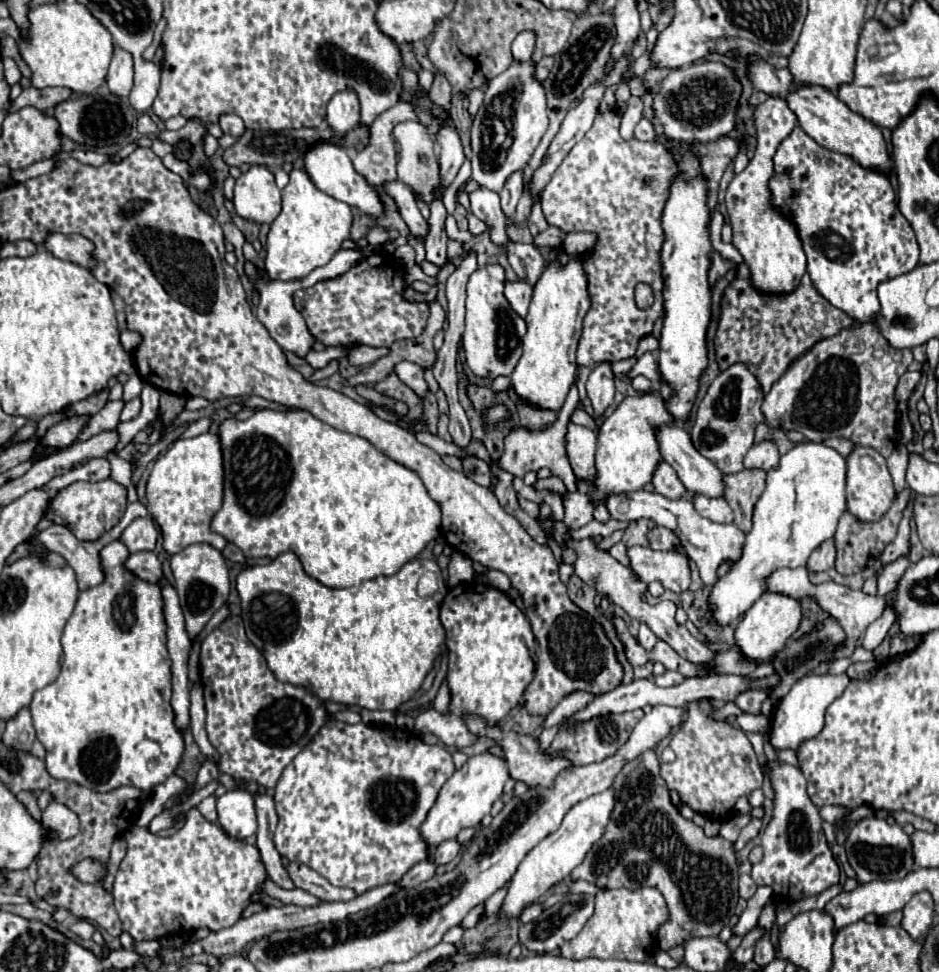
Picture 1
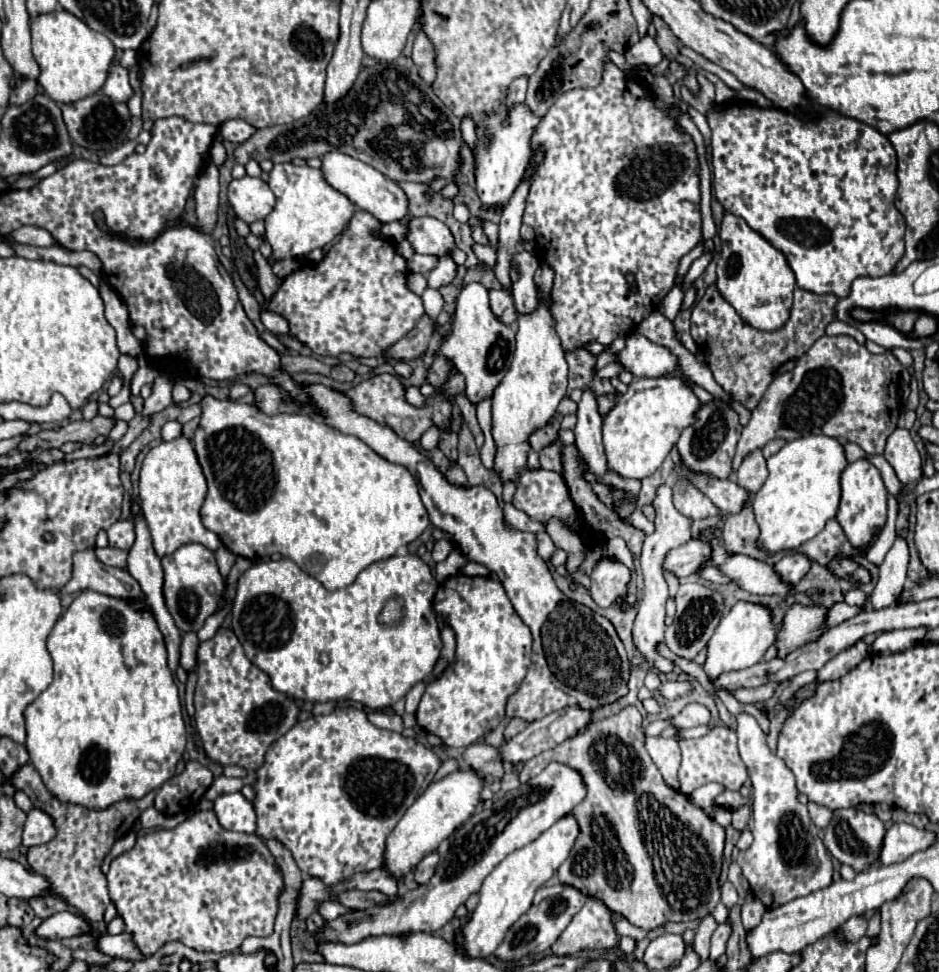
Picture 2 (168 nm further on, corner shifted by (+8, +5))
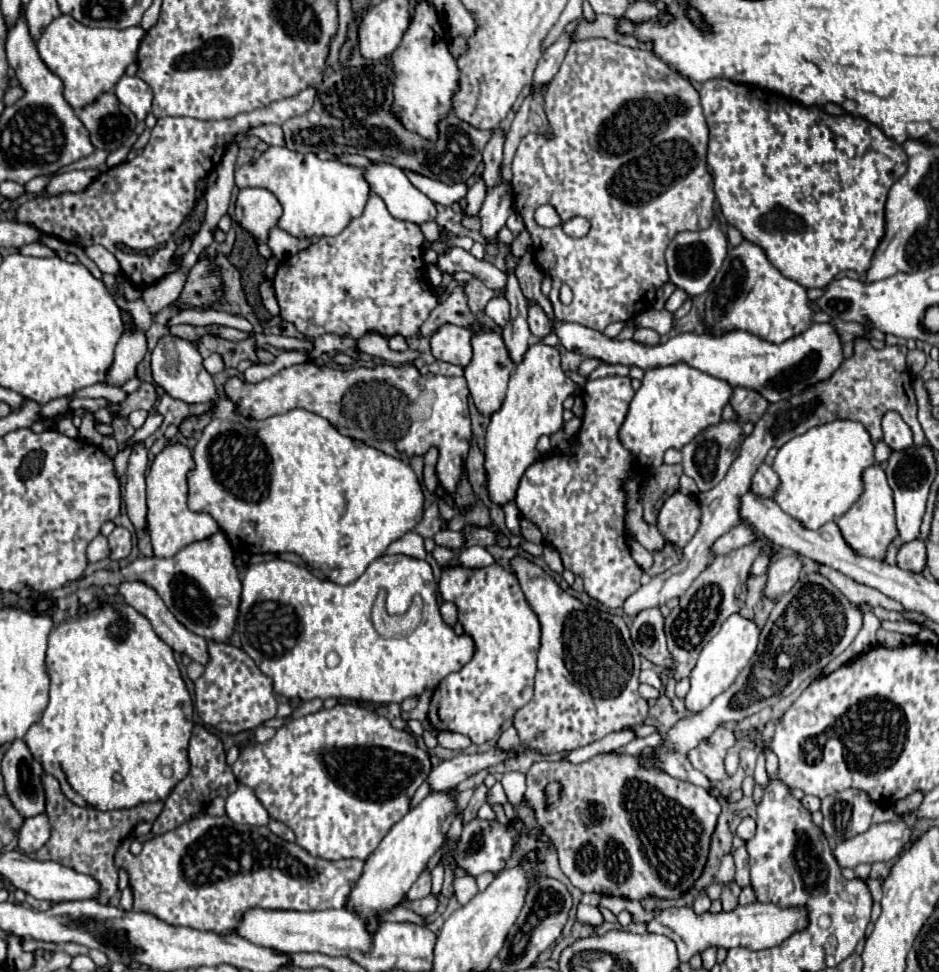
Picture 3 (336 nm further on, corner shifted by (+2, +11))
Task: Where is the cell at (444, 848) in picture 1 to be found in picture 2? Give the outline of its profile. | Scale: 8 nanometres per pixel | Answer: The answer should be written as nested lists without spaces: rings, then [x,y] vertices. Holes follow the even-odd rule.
[[[437,852],[425,856],[425,858],[417,864],[417,868],[415,868],[415,882],[417,882],[417,884],[427,884],[429,878],[435,874],[437,862],[439,862],[439,854],[437,854]]]

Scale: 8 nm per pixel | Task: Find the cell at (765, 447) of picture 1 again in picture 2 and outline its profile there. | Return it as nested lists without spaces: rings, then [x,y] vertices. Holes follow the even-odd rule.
[[[755,450],[755,454],[749,454],[743,460],[741,468],[737,470],[737,484],[755,494],[765,480],[767,480],[767,464],[761,450]]]

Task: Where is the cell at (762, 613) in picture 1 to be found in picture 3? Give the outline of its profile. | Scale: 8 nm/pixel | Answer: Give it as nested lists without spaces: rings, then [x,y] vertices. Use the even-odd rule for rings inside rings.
[[[733,614],[729,616],[719,634],[713,636],[701,650],[701,656],[697,660],[697,666],[691,672],[691,690],[685,696],[685,704],[687,710],[691,712],[701,712],[703,708],[707,708],[711,704],[711,700],[715,696],[719,696],[721,692],[725,692],[725,688],[729,688],[735,678],[739,676],[739,672],[745,668],[745,664],[749,664],[751,656],[757,652],[757,644],[759,644],[759,626],[755,624],[755,620],[743,618],[741,614]]]

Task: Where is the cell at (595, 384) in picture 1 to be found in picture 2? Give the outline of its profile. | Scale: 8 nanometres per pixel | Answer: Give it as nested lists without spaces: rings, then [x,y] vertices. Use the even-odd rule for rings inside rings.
[[[585,390],[583,392],[583,398],[579,402],[579,410],[577,410],[577,426],[575,426],[575,446],[579,448],[579,454],[583,458],[583,464],[587,468],[587,472],[591,472],[593,476],[597,476],[597,480],[601,484],[605,484],[607,488],[611,490],[623,490],[625,492],[625,498],[621,504],[617,504],[613,508],[613,512],[617,514],[617,518],[623,522],[623,524],[629,524],[629,516],[637,510],[637,496],[639,496],[639,490],[641,490],[641,482],[639,480],[633,480],[633,478],[623,478],[619,476],[617,472],[609,470],[607,466],[607,456],[605,456],[605,450],[603,450],[603,442],[601,442],[601,416],[597,412],[597,402],[595,402],[595,394],[591,390]]]

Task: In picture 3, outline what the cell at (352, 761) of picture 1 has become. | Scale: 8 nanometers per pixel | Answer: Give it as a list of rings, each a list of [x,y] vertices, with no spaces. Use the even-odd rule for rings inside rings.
[[[337,704],[331,710],[323,708],[315,714],[291,720],[287,726],[279,728],[269,742],[247,746],[233,764],[237,780],[253,788],[273,820],[283,822],[295,832],[301,848],[311,856],[333,862],[343,858],[367,860],[385,832],[409,812],[409,802],[429,772],[429,752],[421,750],[411,734],[393,728],[391,722],[375,710],[355,704]]]

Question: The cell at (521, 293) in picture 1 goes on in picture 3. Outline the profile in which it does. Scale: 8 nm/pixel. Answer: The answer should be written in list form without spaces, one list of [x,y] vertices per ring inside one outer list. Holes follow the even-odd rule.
[[[503,294],[491,298],[487,302],[487,306],[485,306],[485,314],[489,318],[493,318],[497,326],[503,328],[507,324],[507,320],[509,320],[509,302],[507,302],[507,298]]]

